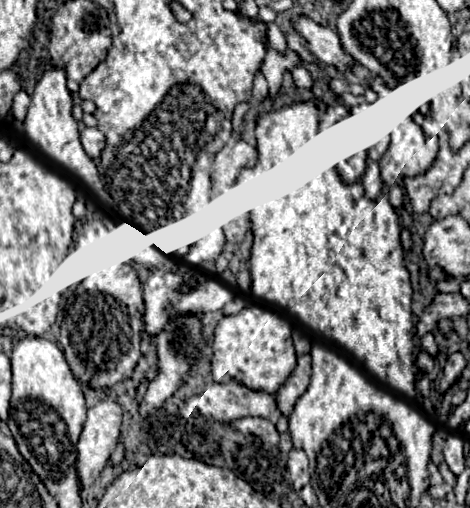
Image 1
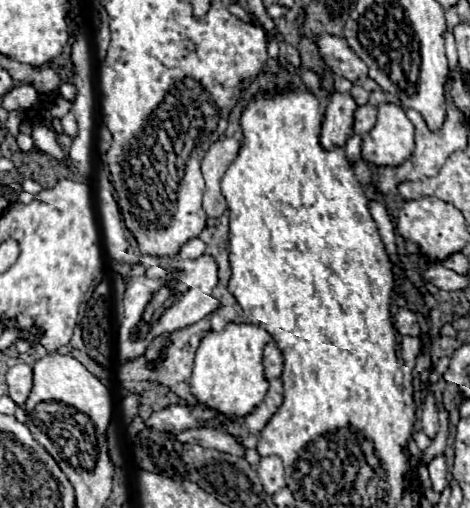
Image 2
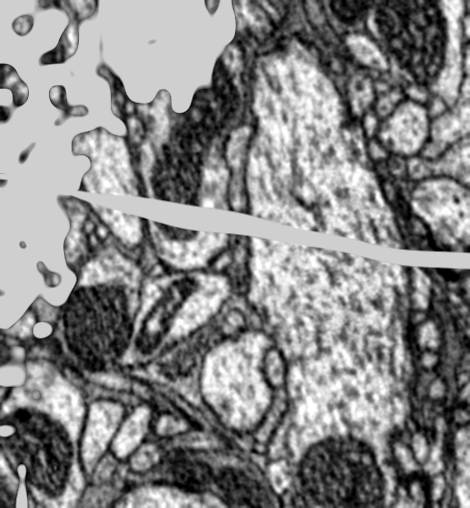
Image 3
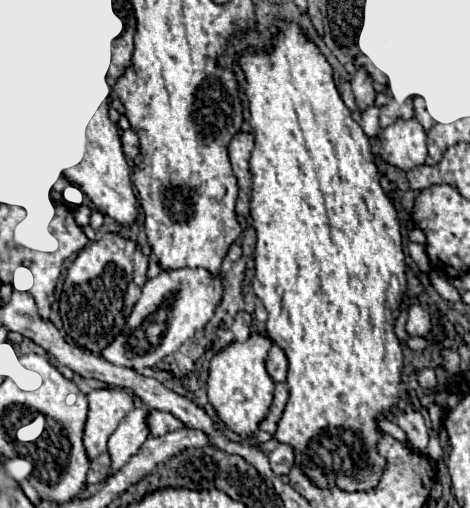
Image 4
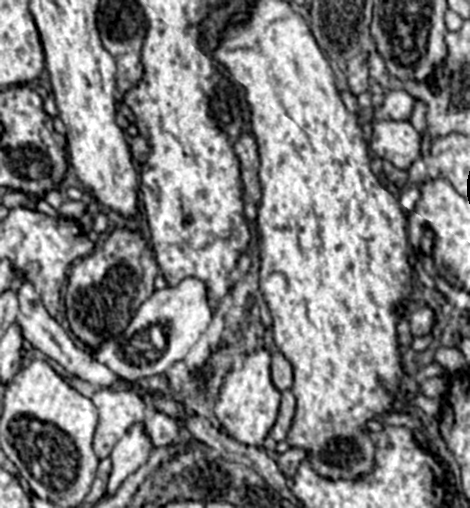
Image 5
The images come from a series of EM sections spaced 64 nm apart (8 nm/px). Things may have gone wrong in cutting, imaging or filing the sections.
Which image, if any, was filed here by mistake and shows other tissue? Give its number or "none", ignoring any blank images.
none

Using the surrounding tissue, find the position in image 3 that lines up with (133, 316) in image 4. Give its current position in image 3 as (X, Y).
(133, 321)

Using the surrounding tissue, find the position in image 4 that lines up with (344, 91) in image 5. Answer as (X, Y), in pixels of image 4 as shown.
(351, 96)

